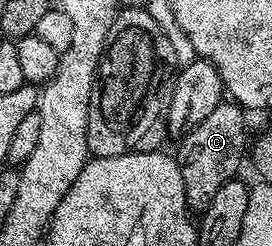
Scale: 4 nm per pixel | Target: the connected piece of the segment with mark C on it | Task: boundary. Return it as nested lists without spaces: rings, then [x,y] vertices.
[[[222,101],[179,140],[178,162],[182,169],[182,181],[186,185],[186,201],[193,212],[203,213],[214,193],[218,193],[226,181],[237,178],[240,158],[246,155],[244,111],[245,108],[235,101]]]

